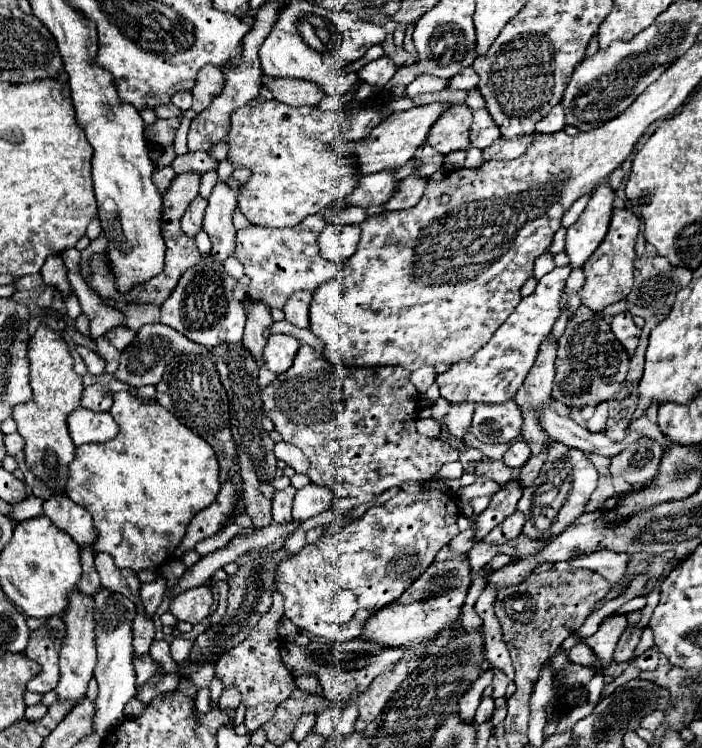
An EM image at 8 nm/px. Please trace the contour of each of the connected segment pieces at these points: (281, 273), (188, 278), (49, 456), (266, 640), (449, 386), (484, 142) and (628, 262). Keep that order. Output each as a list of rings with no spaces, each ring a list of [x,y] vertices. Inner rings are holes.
[[[315,213],[291,229],[265,229],[249,225],[237,233],[235,257],[245,267],[245,275],[251,279],[247,295],[251,299],[261,299],[271,307],[283,307],[289,295],[295,291],[315,291],[321,283],[333,279],[341,267],[321,259],[317,251],[317,235],[325,227],[325,219]]]
[[[205,231],[195,237],[195,245],[203,261],[199,261],[195,267],[189,267],[181,275],[173,293],[163,303],[161,323],[177,329],[181,335],[191,339],[193,343],[205,345],[207,349],[217,347],[219,343],[239,343],[245,327],[245,309],[233,297],[233,287],[237,281],[225,273],[219,261],[213,259],[211,241]]]
[[[39,325],[29,341],[29,369],[33,397],[13,407],[19,435],[25,437],[25,461],[35,477],[41,477],[55,493],[63,493],[75,445],[67,429],[67,415],[81,405],[81,377],[73,371],[73,357],[65,339],[47,325]]]
[[[275,593],[271,609],[259,619],[249,637],[243,643],[235,645],[233,649],[225,651],[215,663],[215,675],[221,679],[221,683],[225,687],[235,685],[241,691],[243,703],[247,705],[245,725],[249,731],[257,731],[261,725],[265,725],[273,717],[273,711],[283,701],[287,701],[295,689],[295,677],[287,671],[281,659],[283,641],[277,633],[277,623],[281,617],[283,617],[283,597]]]
[[[555,267],[551,273],[547,273],[535,287],[533,295],[521,299],[517,309],[509,315],[509,319],[495,331],[489,345],[485,345],[473,359],[461,361],[453,365],[447,373],[441,373],[437,377],[437,385],[441,391],[441,397],[449,403],[505,403],[515,397],[517,389],[525,381],[525,375],[535,363],[537,347],[541,345],[541,339],[549,337],[557,317],[559,317],[559,299],[561,291],[565,289],[565,281],[571,273],[571,267]]]
[[[479,109],[473,111],[473,123],[471,123],[471,147],[477,149],[485,149],[489,147],[493,141],[497,141],[501,137],[501,131],[497,131],[497,125],[493,123],[491,115],[487,113],[487,109]]]
[[[613,209],[607,237],[583,265],[585,283],[579,289],[579,297],[585,307],[589,307],[593,311],[603,311],[607,305],[613,305],[631,293],[637,233],[639,233],[639,219],[629,209]]]

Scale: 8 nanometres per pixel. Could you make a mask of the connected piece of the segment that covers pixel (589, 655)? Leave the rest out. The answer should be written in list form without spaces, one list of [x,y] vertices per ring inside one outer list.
[[[577,643],[575,647],[567,649],[567,657],[572,663],[585,665],[585,667],[591,667],[591,669],[593,669],[593,665],[597,661],[593,649],[587,647],[587,645],[583,645],[583,643]]]

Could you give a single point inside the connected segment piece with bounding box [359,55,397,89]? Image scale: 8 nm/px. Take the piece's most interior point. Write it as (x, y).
(378, 72)

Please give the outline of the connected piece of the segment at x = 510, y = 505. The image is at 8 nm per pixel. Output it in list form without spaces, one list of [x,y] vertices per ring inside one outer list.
[[[517,479],[509,481],[507,485],[503,485],[491,499],[491,505],[475,517],[475,529],[477,529],[477,535],[475,539],[481,541],[493,527],[497,527],[503,519],[507,519],[509,515],[515,513],[517,509],[517,503],[523,495],[523,487]]]

